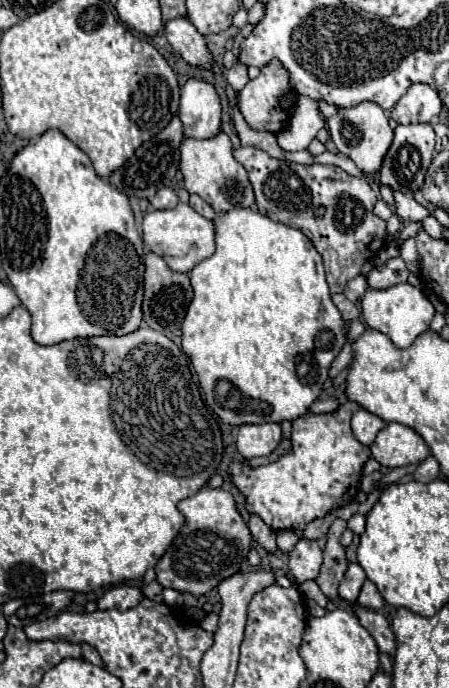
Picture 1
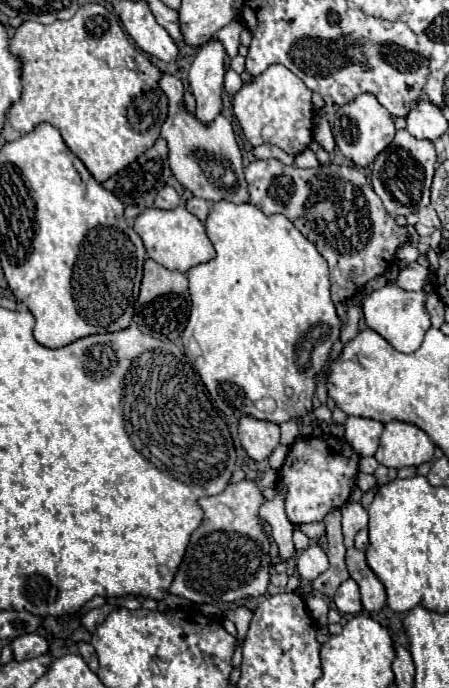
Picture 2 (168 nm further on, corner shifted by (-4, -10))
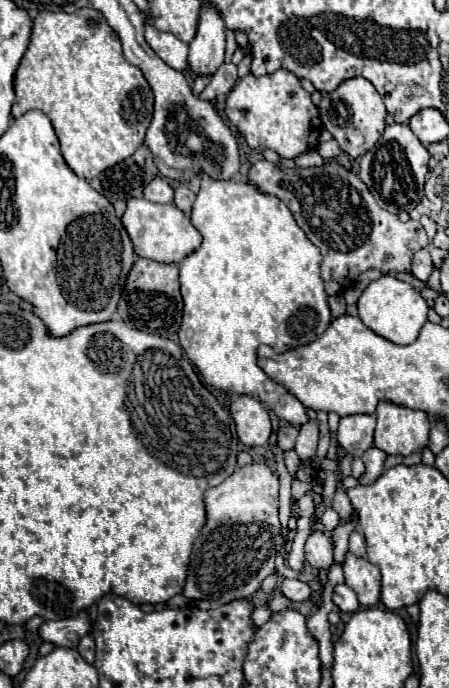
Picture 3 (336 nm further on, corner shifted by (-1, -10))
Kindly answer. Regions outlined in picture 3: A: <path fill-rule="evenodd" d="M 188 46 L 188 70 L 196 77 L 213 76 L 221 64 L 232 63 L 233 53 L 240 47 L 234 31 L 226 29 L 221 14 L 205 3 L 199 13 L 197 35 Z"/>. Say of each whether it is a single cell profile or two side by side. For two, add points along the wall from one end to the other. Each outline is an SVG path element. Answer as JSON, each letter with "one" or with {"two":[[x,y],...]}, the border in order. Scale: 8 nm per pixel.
{"A":{"two":[[226,29],[225,46],[224,62]]}}

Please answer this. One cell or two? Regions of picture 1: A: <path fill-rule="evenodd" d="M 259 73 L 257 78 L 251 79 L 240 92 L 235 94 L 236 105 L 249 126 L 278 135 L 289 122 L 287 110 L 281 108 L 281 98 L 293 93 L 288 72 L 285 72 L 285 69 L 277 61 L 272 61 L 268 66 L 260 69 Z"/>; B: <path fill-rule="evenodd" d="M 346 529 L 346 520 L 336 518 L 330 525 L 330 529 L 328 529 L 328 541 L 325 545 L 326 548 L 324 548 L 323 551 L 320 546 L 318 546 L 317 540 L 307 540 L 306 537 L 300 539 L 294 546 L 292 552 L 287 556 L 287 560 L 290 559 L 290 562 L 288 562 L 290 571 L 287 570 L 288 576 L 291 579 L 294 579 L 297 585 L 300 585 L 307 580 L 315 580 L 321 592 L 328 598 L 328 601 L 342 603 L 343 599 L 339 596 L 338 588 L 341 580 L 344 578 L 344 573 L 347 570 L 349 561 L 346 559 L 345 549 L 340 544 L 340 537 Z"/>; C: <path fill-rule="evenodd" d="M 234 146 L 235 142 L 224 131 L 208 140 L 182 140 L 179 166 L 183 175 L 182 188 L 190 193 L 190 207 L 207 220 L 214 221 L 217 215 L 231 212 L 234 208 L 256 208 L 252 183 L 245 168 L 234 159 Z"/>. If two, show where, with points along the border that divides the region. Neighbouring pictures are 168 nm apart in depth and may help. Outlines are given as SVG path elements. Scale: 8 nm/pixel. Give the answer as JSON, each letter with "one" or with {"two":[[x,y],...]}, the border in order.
{"A":"one","B":{"two":[[323,551],[321,565],[315,580]]},"C":{"two":[[190,195],[192,193],[199,195],[217,214]]}}

